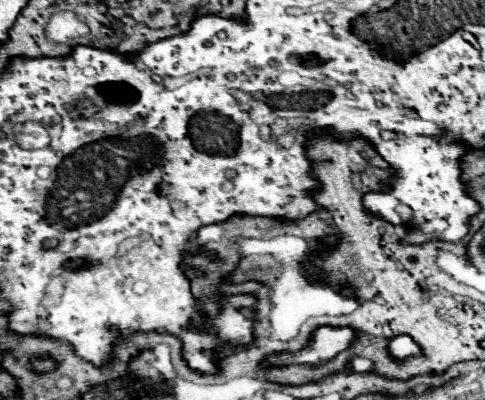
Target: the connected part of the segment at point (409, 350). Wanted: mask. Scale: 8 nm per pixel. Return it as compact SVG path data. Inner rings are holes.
M397 335L395 339L391 339L389 343L389 351L393 357L397 359L405 359L409 355L417 355L419 353L419 345L413 343L413 339L409 335Z

